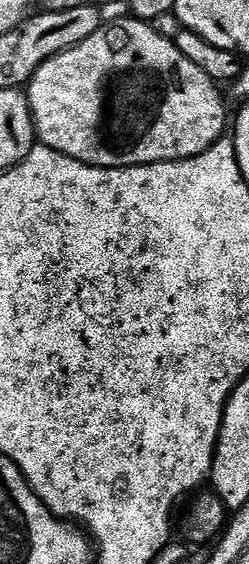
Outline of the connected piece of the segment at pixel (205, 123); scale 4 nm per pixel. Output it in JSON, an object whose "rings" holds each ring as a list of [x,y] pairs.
{"rings":[[[127,19],[101,24],[90,39],[51,57],[28,82],[26,92],[39,144],[67,157],[103,169],[125,169],[131,165],[153,165],[202,155],[225,136],[230,113],[224,110],[217,82],[194,67],[175,41],[158,35],[146,21]]]}

